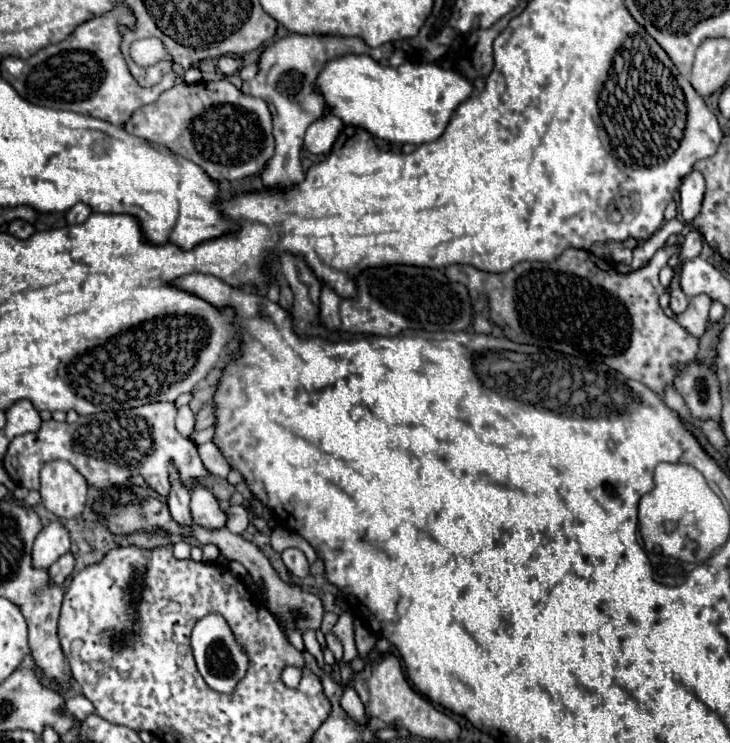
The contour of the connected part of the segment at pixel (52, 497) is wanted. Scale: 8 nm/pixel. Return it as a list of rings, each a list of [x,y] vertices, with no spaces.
[[[55,460],[41,470],[41,500],[59,518],[77,518],[87,504],[85,478],[65,460]]]

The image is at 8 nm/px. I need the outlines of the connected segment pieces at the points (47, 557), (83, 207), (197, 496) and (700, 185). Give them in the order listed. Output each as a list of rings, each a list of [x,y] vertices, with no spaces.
[[[51,522],[35,538],[33,568],[47,570],[63,552],[69,552],[69,532],[59,522]]]
[[[75,204],[69,212],[67,212],[67,222],[69,224],[81,224],[87,220],[87,216],[91,214],[93,210],[87,206],[87,204]]]
[[[195,484],[191,490],[191,516],[193,522],[203,528],[225,528],[227,522],[227,516],[219,508],[217,498],[201,484]]]
[[[691,172],[683,178],[679,186],[679,196],[681,196],[679,208],[681,208],[681,216],[685,218],[685,222],[691,222],[701,210],[703,192],[705,192],[705,180],[701,172]]]

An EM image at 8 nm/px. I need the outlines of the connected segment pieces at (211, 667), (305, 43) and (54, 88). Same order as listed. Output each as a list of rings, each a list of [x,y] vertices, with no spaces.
[[[207,614],[203,620],[199,620],[191,634],[191,648],[193,648],[193,658],[199,668],[199,674],[215,692],[231,694],[237,688],[237,684],[243,680],[243,676],[247,676],[249,656],[245,648],[235,640],[235,634],[231,632],[223,616]]]
[[[287,34],[285,38],[279,38],[275,44],[267,46],[263,50],[263,54],[261,54],[261,70],[265,74],[263,98],[267,102],[273,102],[273,106],[275,106],[273,136],[277,142],[273,158],[267,162],[267,166],[261,172],[265,186],[291,186],[291,184],[297,184],[303,180],[301,148],[303,148],[305,130],[311,122],[315,122],[323,114],[327,114],[327,102],[315,84],[323,66],[327,62],[341,58],[341,56],[347,56],[347,54],[367,54],[375,62],[387,64],[387,56],[391,56],[391,52],[393,52],[393,44],[371,48],[361,38],[301,36],[301,34]]]
[[[115,4],[111,12],[105,12],[103,16],[95,16],[93,20],[79,24],[69,38],[39,50],[29,60],[5,58],[1,62],[3,78],[27,102],[55,110],[71,110],[111,122],[115,126],[123,126],[137,108],[155,102],[161,92],[169,90],[175,84],[173,72],[165,74],[163,80],[153,88],[141,88],[133,80],[119,52],[121,44],[119,28],[121,26],[129,28],[133,26],[133,22],[135,18],[131,8],[127,8],[127,4]]]

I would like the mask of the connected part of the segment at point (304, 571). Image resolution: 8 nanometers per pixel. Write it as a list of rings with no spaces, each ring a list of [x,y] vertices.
[[[287,548],[287,550],[283,550],[281,558],[283,558],[287,570],[289,570],[293,576],[305,578],[305,576],[309,574],[309,562],[299,548]]]

